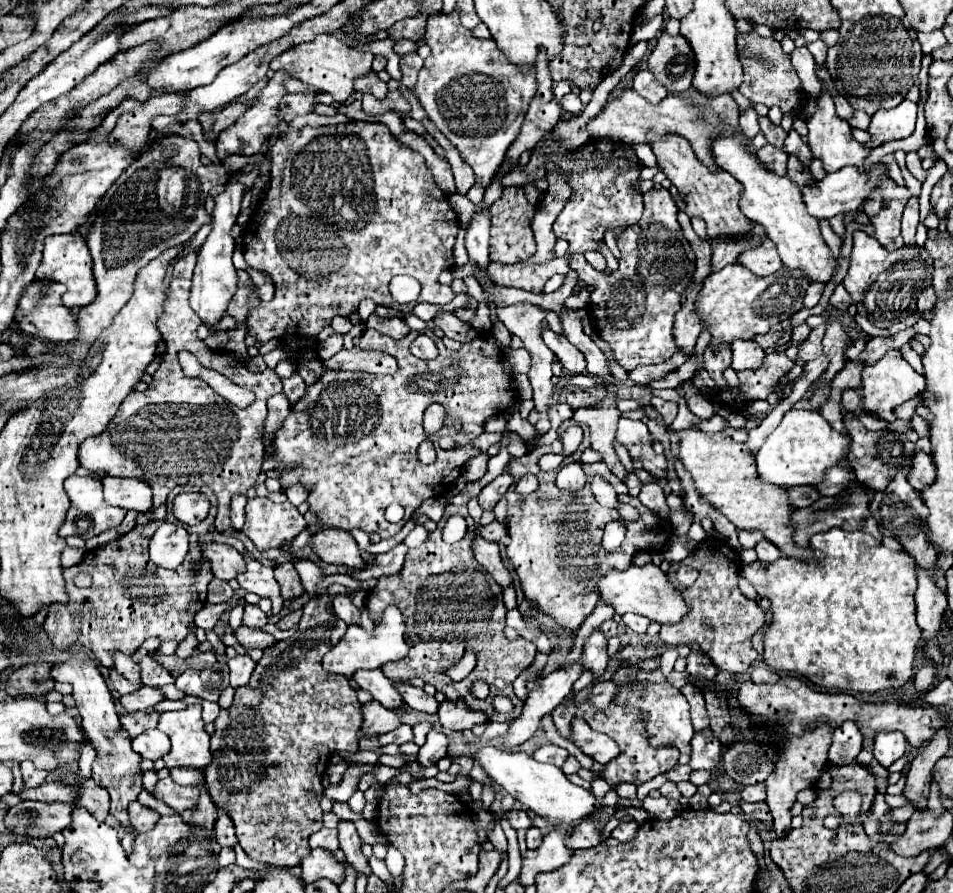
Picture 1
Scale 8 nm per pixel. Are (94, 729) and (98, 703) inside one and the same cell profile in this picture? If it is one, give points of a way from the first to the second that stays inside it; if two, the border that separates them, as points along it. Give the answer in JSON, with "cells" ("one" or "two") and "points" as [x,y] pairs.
{"cells":"one","points":[[98,716]]}

